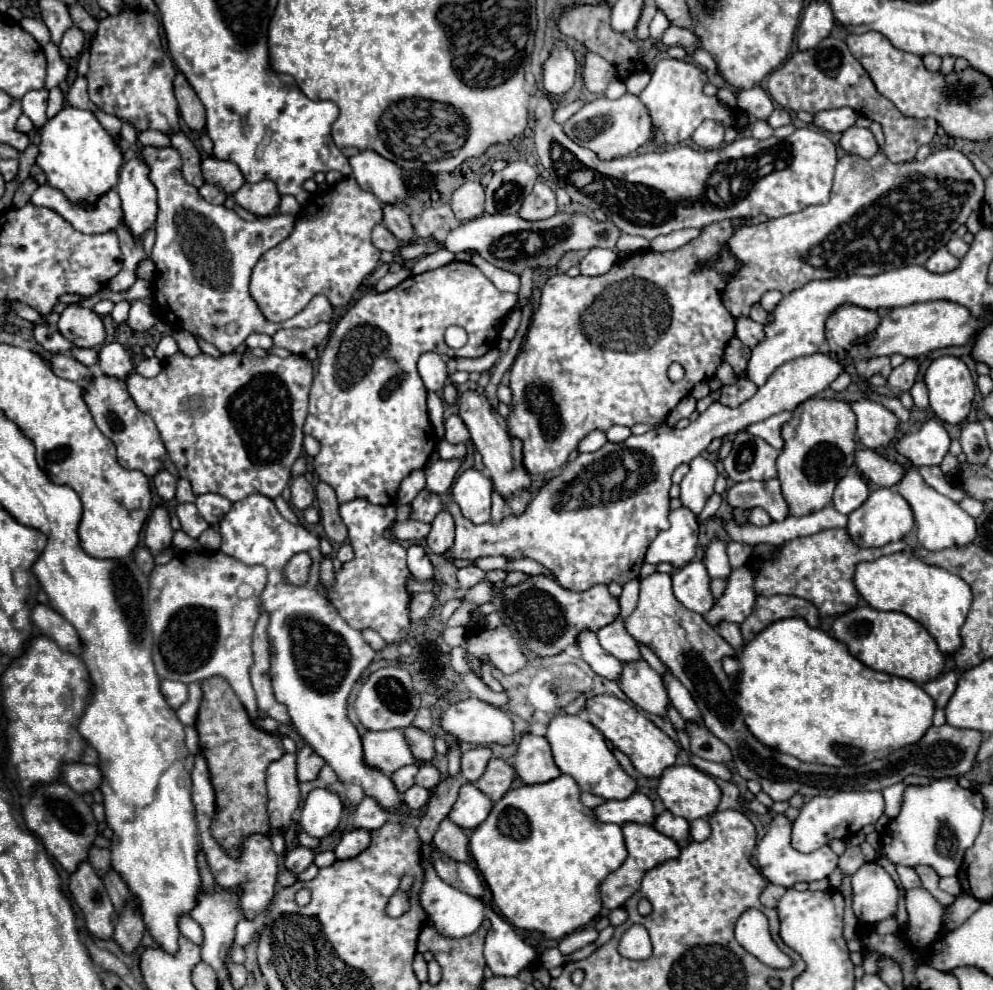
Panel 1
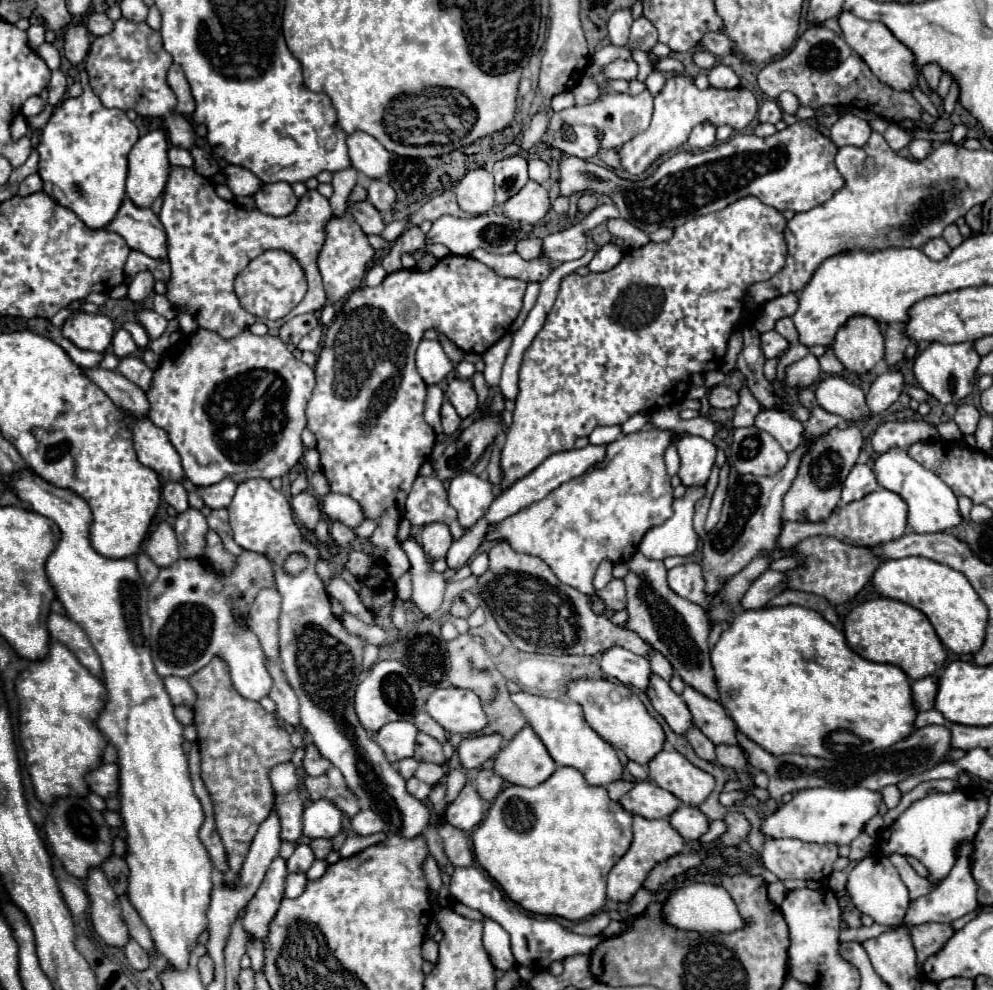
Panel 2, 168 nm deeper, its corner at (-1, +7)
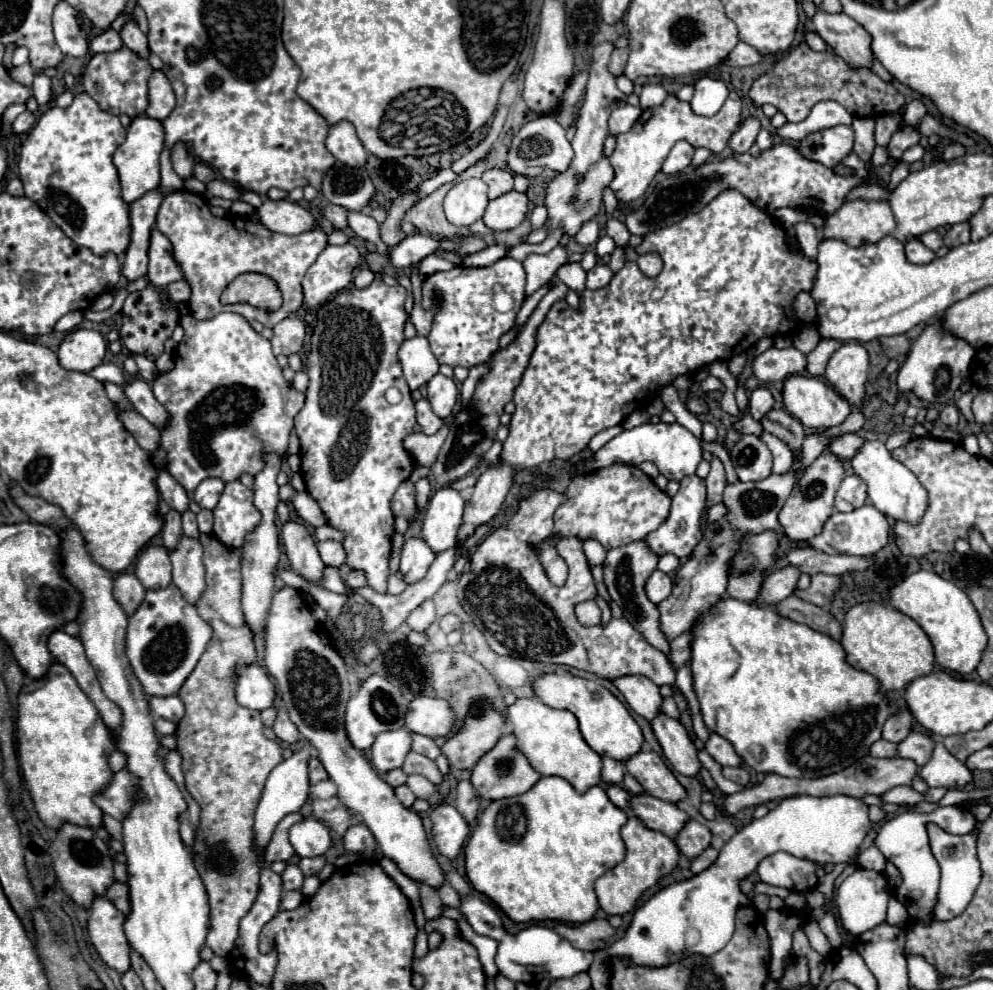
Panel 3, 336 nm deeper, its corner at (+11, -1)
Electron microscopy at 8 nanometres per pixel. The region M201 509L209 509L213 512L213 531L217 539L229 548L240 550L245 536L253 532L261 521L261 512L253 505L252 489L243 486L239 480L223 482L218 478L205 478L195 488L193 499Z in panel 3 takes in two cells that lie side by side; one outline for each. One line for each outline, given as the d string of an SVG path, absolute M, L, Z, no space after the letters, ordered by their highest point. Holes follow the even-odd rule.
M205 478L197 488L195 488L193 499L201 509L215 508L219 497L225 489L225 482L218 478Z
M239 480L225 483L219 502L212 508L213 531L217 539L229 548L240 550L245 536L261 521L261 512L253 505L252 489Z

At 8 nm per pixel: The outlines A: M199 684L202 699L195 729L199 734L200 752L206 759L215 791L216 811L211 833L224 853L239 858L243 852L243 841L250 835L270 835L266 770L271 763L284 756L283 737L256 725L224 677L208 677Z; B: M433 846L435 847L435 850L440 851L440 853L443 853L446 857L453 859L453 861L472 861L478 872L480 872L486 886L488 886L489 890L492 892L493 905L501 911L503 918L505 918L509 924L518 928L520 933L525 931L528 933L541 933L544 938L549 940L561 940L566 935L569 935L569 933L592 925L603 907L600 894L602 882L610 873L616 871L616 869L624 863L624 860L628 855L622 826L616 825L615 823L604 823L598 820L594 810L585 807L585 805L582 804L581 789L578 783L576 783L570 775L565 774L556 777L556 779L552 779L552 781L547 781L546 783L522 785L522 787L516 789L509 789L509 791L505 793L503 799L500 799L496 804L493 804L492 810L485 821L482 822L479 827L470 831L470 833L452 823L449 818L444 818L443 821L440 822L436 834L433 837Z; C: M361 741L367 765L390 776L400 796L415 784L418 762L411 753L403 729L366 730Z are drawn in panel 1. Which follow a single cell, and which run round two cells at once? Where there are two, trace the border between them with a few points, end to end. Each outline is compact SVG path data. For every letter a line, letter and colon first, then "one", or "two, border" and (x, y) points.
A: one
B: two, border (469, 833), (468, 853), (471, 860)
C: two, border (417, 763), (402, 766), (388, 775)

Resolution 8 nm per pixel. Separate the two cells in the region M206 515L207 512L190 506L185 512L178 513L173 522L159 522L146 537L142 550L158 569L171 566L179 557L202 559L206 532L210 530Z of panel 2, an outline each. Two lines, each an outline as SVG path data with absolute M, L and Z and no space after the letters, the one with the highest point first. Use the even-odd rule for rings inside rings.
M190 506L183 513L178 513L173 520L174 530L178 535L180 557L202 559L206 546L206 532L210 530L206 519L207 512Z
M165 520L159 522L155 530L146 537L142 550L151 557L158 569L171 566L177 561L180 552L173 522L168 523Z

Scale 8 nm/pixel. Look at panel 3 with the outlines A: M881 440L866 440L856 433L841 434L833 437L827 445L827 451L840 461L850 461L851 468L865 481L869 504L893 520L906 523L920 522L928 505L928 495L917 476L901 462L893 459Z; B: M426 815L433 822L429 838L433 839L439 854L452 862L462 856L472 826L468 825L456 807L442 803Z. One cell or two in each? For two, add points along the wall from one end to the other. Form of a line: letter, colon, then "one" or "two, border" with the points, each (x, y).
A: two, border (865, 439), (856, 450), (850, 460)
B: one

